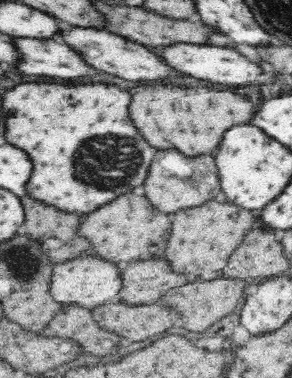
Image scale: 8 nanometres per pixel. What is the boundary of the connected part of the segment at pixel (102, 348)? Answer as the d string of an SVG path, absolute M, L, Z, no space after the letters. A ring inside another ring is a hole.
M64 306L43 328L44 337L72 338L82 348L90 348L94 356L108 356L118 350L118 336L102 330L92 318L91 310L81 306Z

